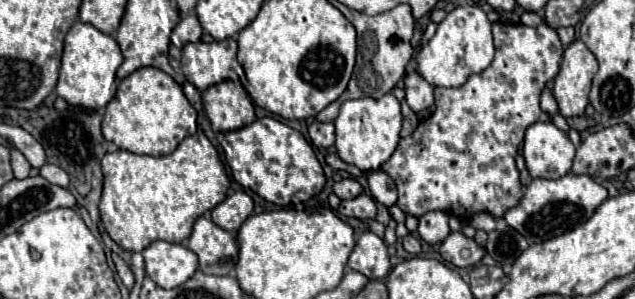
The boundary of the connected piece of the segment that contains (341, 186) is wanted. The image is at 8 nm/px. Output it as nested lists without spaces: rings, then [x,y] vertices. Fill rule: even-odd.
[[[345,178],[345,180],[341,180],[341,182],[337,182],[333,186],[333,192],[341,200],[351,200],[351,198],[355,198],[355,196],[359,196],[363,192],[363,186],[357,180],[353,180],[353,178]]]

